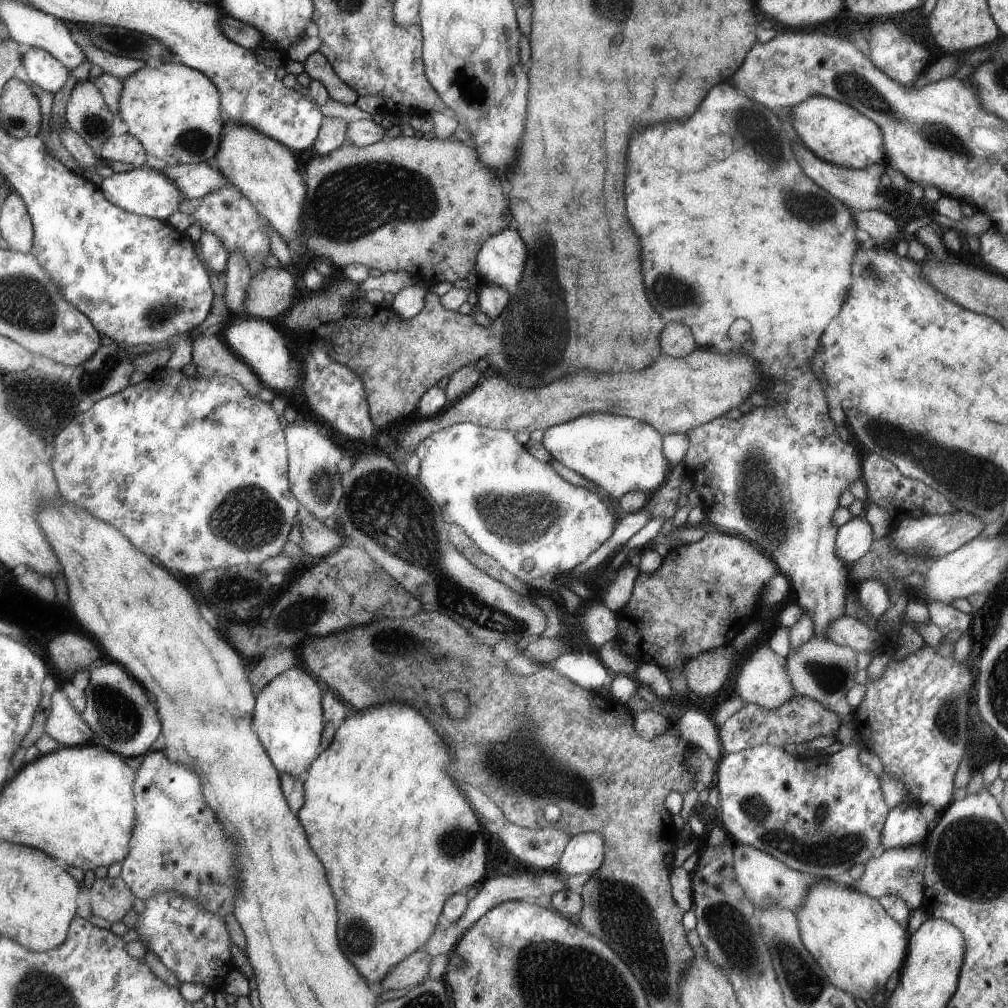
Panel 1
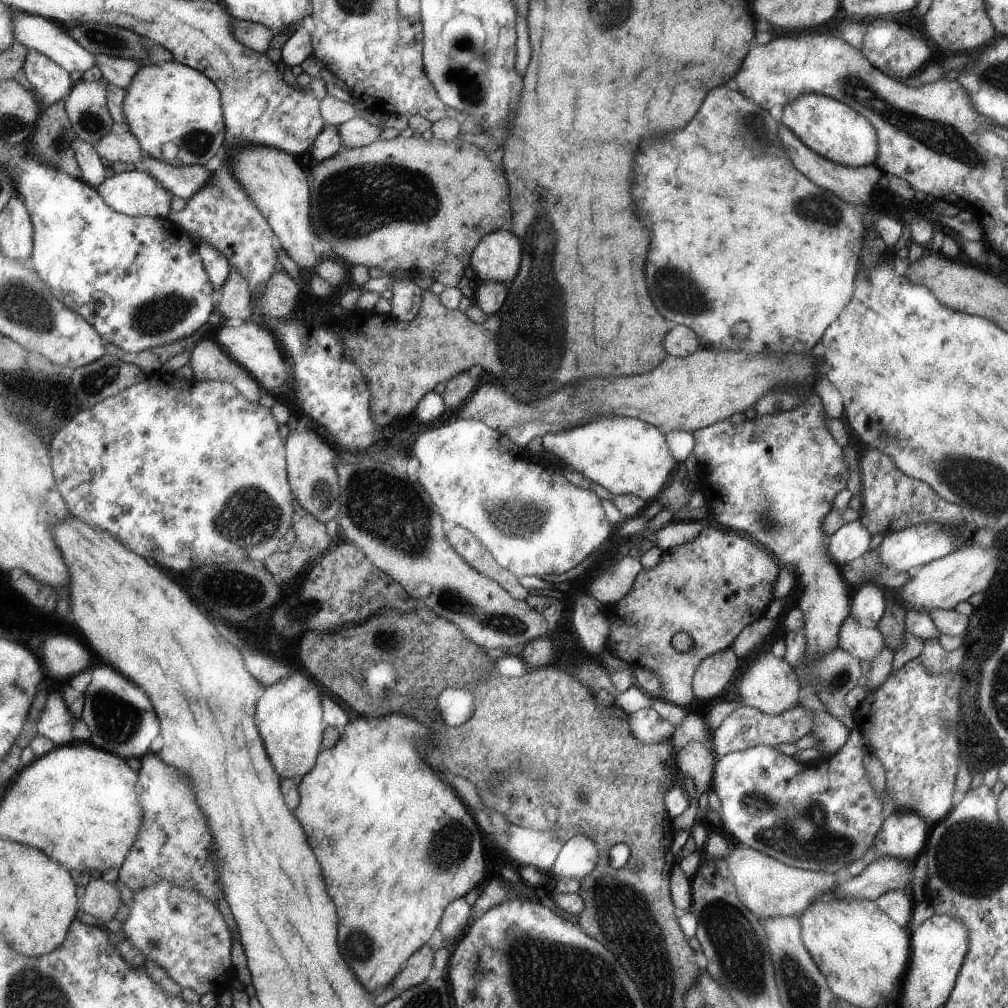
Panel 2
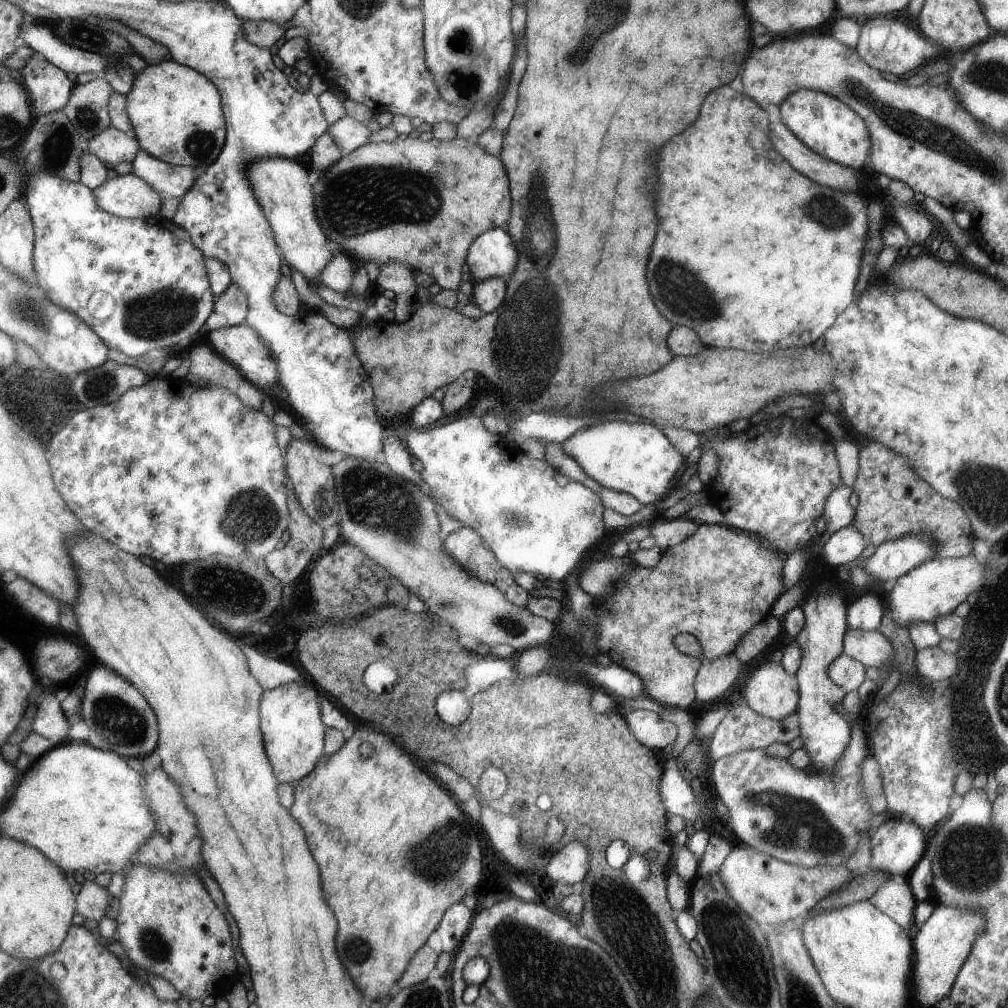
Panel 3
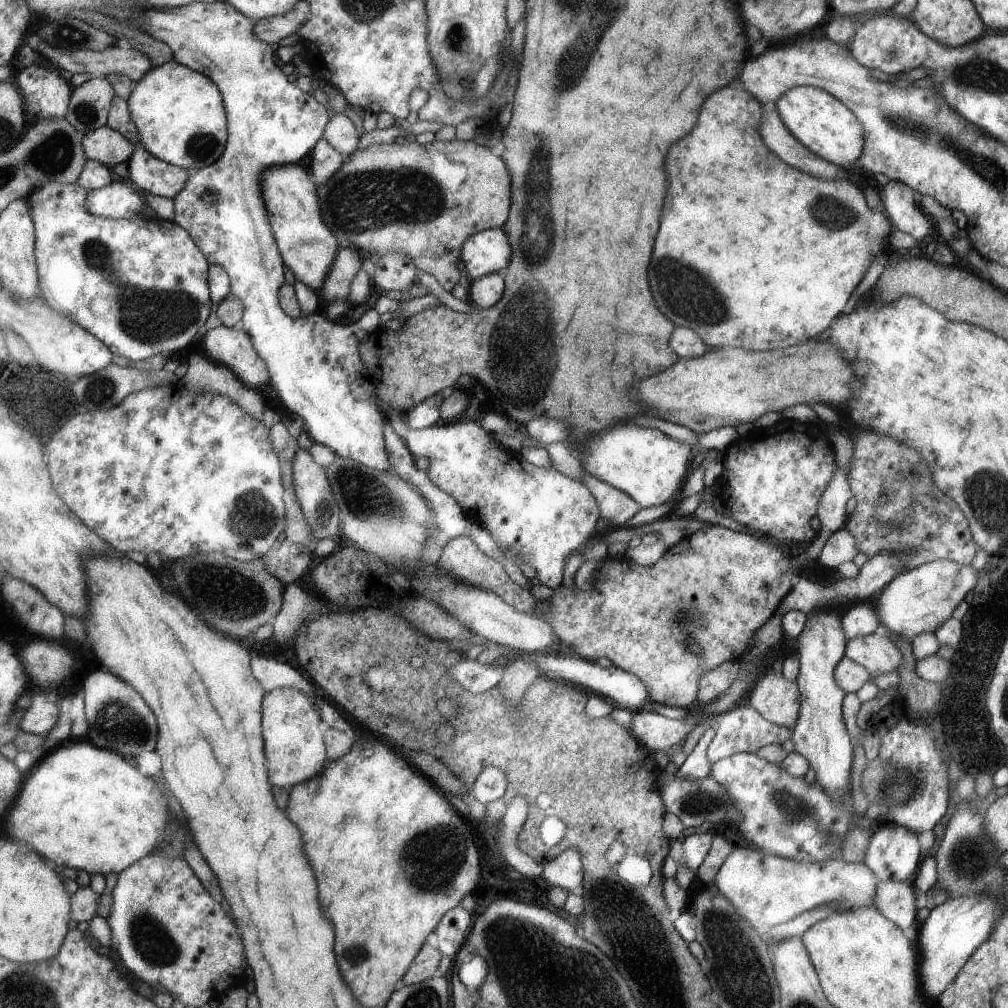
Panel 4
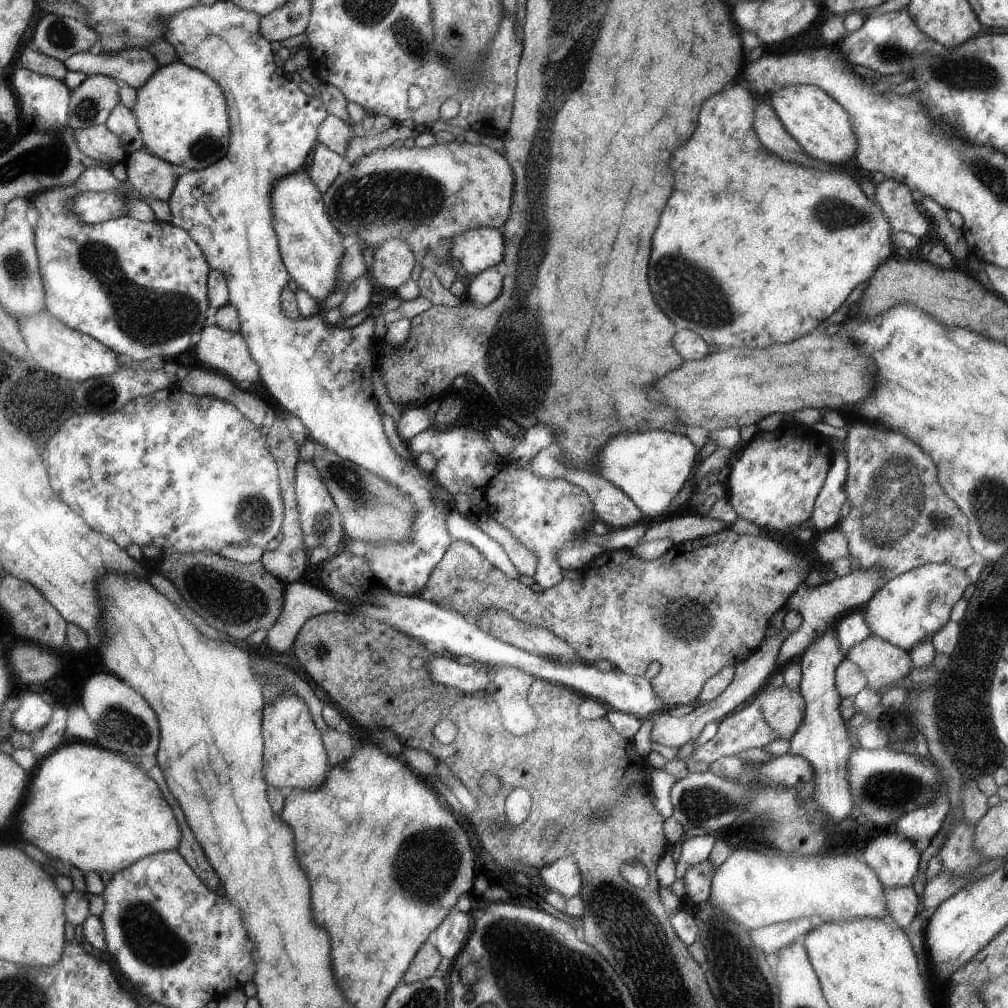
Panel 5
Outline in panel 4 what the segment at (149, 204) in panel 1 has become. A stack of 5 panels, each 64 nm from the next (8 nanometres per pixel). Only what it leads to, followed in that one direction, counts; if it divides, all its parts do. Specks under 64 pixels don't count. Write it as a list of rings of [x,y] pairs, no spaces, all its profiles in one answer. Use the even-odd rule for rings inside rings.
[[[114,178],[108,186],[89,191],[86,204],[92,216],[133,219],[150,209],[147,195],[148,192],[144,192],[134,180]]]

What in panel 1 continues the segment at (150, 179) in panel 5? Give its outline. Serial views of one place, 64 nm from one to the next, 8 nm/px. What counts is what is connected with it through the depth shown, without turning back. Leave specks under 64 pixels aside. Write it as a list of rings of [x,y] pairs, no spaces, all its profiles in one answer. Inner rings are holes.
[[[158,157],[148,158],[142,168],[158,168],[166,172],[180,186],[182,194],[193,201],[204,198],[210,192],[216,192],[228,184],[227,177],[220,171],[212,170],[207,162],[187,165],[169,165]]]

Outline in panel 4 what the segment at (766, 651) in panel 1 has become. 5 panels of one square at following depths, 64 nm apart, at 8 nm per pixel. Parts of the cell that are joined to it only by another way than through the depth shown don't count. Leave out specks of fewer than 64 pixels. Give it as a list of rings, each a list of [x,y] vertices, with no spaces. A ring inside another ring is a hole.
[[[763,672],[748,695],[748,704],[773,726],[792,729],[798,722],[802,697],[796,680],[788,680],[783,673]]]

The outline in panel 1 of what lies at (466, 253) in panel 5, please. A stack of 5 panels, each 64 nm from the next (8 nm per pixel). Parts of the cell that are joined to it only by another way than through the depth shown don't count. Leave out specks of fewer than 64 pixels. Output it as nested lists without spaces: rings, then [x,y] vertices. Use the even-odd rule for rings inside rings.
[[[506,229],[484,242],[476,258],[480,281],[512,290],[526,274],[526,246],[517,230]]]

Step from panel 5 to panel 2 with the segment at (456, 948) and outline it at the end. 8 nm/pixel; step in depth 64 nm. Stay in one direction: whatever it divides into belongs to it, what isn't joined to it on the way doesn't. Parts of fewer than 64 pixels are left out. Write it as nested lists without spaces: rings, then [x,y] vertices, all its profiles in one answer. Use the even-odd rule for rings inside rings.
[[[465,898],[454,900],[443,913],[440,922],[440,932],[444,937],[443,942],[452,948],[463,936],[471,923],[471,907]]]

